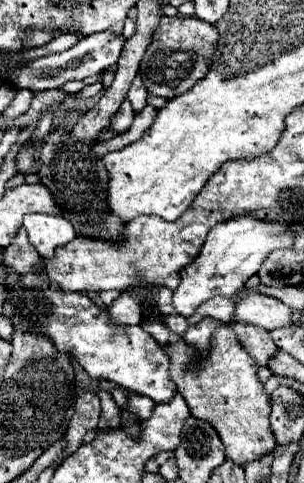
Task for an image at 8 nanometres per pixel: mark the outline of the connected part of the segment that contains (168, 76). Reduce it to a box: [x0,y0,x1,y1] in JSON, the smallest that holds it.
[140,17,218,99]

